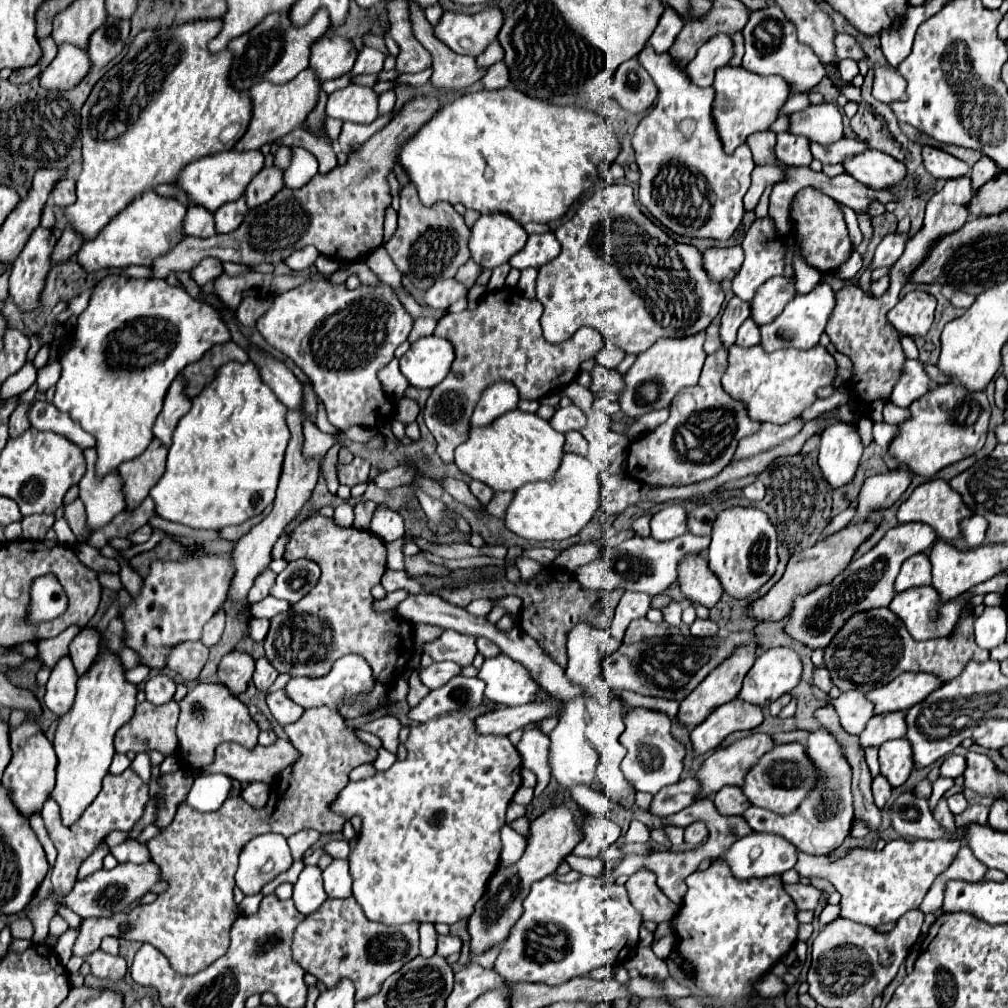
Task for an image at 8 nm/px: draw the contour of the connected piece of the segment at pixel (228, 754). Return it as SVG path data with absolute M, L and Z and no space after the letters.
M277 739L273 745L267 745L267 747L261 747L257 745L255 749L247 749L247 747L241 747L237 743L221 743L217 747L217 753L215 753L215 761L205 767L201 771L201 775L209 775L209 773L223 773L223 775L229 775L241 783L245 781L263 781L263 783L273 783L275 777L289 765L293 765L293 761L297 761L297 749L287 741L287 739Z

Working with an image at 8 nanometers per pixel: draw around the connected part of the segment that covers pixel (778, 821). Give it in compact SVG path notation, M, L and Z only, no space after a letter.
M825 729L813 731L805 745L807 745L807 755L813 759L813 763L821 771L821 781L819 781L817 789L813 791L813 795L807 797L799 805L799 809L795 813L789 813L789 815L777 815L777 813L765 811L761 807L749 807L743 813L743 817L753 827L753 831L777 833L777 835L785 837L789 843L793 843L795 847L799 847L805 853L827 855L835 847L839 847L843 843L843 839L849 835L849 831L851 831L851 823L853 823L851 767L845 761L837 739Z

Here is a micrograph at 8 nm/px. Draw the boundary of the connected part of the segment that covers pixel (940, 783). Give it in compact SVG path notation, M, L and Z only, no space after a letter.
M939 777L939 779L933 783L933 793L931 793L931 797L929 797L929 807L933 809L933 807L939 803L939 799L943 797L943 793L953 787L953 785L955 785L953 779Z

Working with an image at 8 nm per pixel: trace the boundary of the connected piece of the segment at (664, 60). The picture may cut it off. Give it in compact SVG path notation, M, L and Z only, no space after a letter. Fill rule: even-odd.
M645 45L637 59L659 87L653 111L641 119L633 137L635 161L641 171L641 205L645 205L667 229L679 235L729 239L743 219L743 197L755 167L749 147L741 145L731 155L723 151L717 123L713 123L713 87L697 87L689 81L685 65L671 59L669 51L657 53ZM691 185L701 187L705 197L703 207L693 207L689 197Z

